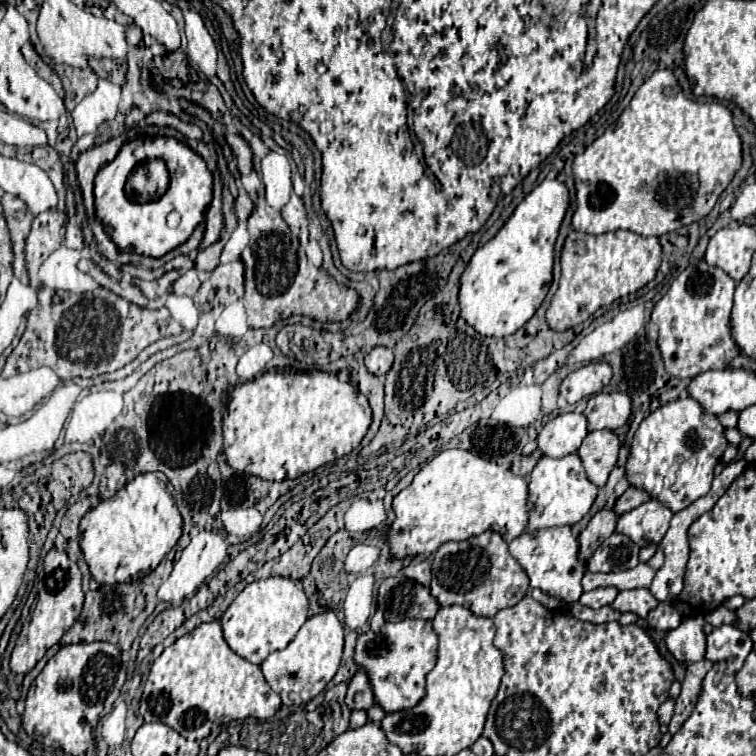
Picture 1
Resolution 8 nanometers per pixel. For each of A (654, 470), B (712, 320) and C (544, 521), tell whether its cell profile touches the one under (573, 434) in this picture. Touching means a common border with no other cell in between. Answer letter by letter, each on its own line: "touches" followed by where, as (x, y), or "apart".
A: apart
B: apart
C: touches (558, 457)

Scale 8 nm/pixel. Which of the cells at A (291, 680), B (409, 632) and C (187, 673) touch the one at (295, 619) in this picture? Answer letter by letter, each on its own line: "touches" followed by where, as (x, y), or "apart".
A: touches (289, 642)
B: apart
C: touches (232, 649)

